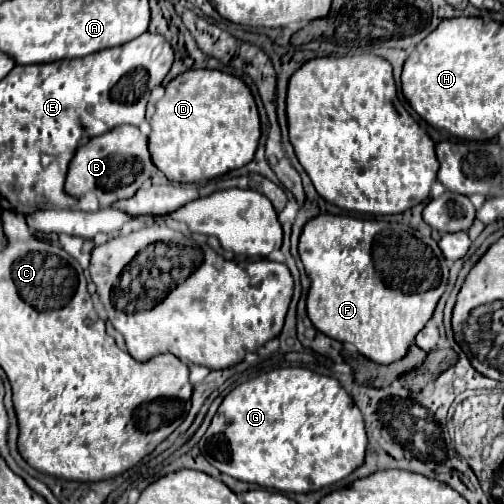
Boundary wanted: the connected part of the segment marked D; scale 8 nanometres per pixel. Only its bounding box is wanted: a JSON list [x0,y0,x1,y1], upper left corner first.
[149,69,261,183]

